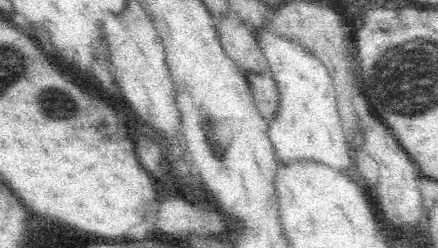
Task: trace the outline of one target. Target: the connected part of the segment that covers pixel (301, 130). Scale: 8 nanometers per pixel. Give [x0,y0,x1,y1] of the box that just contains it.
[254,25,353,170]

